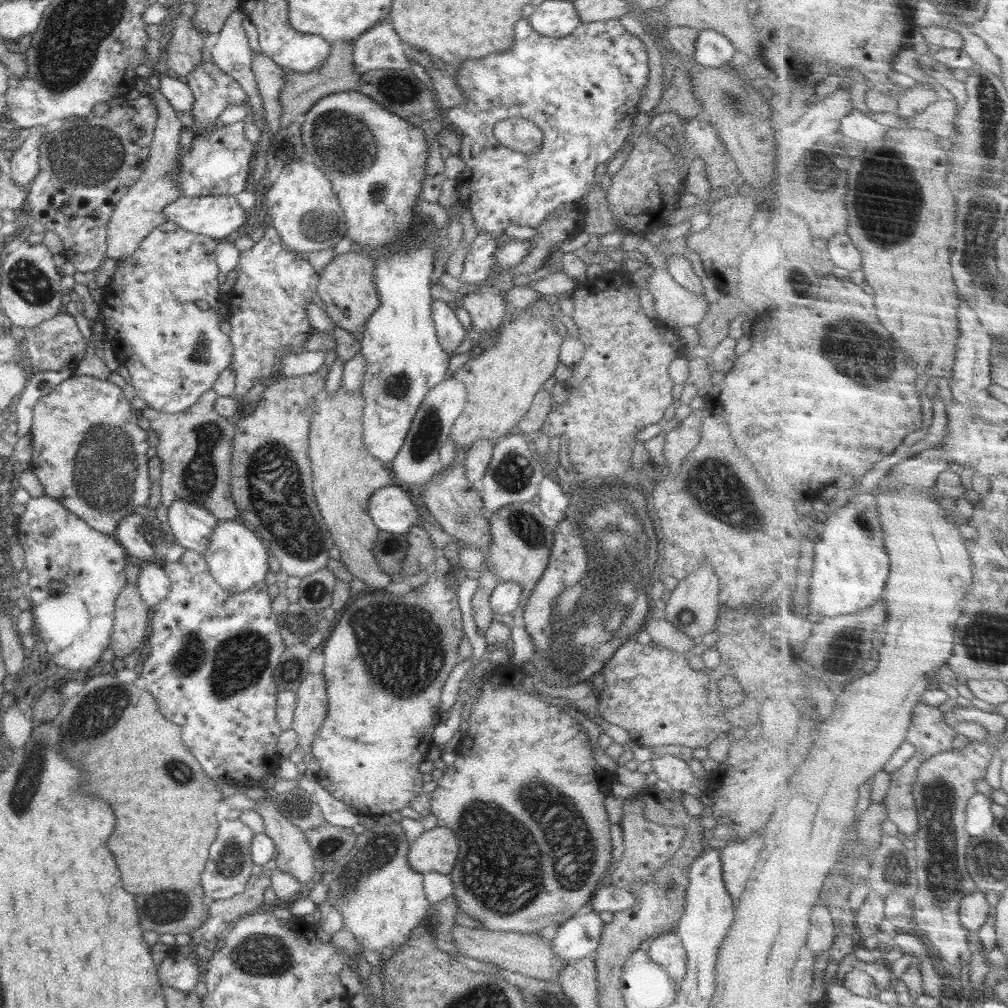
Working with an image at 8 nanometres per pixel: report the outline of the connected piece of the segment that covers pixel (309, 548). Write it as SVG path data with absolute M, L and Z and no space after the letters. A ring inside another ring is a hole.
M323 365L318 372L302 376L280 376L267 383L255 410L248 416L236 420L236 432L233 436L231 458L231 497L238 509L238 516L254 526L253 531L259 536L272 556L288 576L300 579L308 574L327 567L330 560L328 550L334 546L328 527L322 522L320 510L314 502L312 490L312 470L308 460L308 440L310 421L313 413L311 402L317 392L325 386L329 373Z

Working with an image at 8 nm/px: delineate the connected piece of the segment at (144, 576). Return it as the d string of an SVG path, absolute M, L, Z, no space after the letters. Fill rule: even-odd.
M157 561L140 563L140 567L137 588L142 601L151 608L168 596L171 590L171 582L161 563Z

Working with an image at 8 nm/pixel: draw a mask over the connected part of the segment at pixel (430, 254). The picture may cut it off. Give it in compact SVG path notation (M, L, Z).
M425 239L414 247L408 247L405 251L380 255L374 260L373 283L380 299L380 306L369 316L362 340L359 342L361 353L366 360L363 385L360 388L365 400L361 421L363 422L363 441L368 452L387 465L397 457L410 430L414 415L426 398L427 392L448 377L446 372L450 354L440 346L431 317L433 300L430 287L436 278L433 268L436 252L433 246L431 239Z

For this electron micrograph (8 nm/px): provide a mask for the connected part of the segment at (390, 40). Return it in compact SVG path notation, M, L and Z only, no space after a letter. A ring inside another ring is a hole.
M386 17L353 40L353 61L358 76L367 70L394 68L410 70L405 55L407 44L399 39L390 18Z

